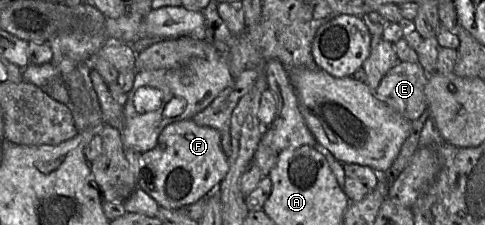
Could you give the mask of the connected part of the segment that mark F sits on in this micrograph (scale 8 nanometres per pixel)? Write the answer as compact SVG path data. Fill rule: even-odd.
M190 118L168 124L161 131L156 146L142 153L142 164L143 176L138 181L138 188L152 197L159 206L180 209L206 198L214 186L219 186L228 172L229 159L222 149L220 132L209 126L199 126Z

